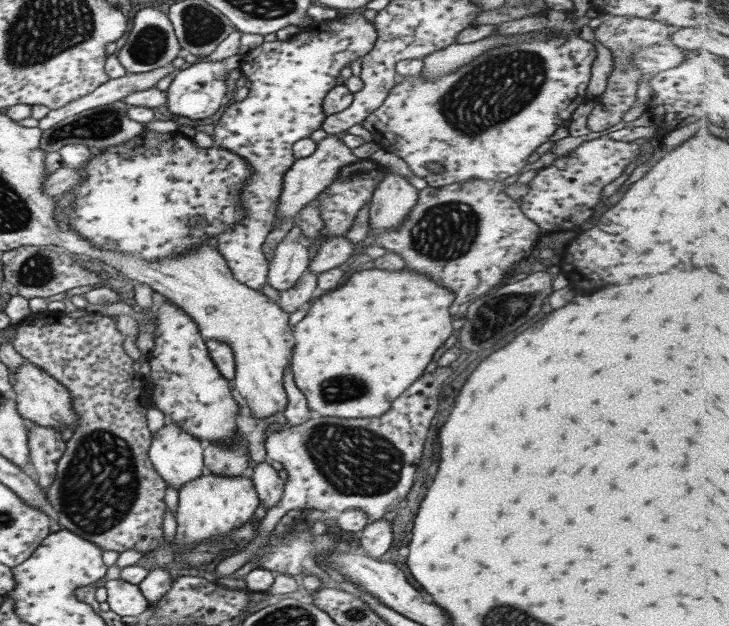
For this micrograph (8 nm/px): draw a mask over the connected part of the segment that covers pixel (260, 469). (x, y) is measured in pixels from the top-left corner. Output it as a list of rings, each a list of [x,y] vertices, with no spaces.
[[[269,460],[258,463],[252,472],[251,477],[253,478],[255,492],[259,501],[266,507],[267,511],[276,507],[284,496],[284,479],[272,467]]]

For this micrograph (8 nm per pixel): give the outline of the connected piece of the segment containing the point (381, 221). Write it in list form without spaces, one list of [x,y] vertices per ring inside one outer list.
[[[384,166],[384,178],[373,192],[369,210],[369,241],[380,230],[392,230],[404,222],[418,202],[419,190],[403,176]]]

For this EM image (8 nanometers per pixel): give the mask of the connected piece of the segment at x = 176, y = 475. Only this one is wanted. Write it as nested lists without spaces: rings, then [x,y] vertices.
[[[168,421],[164,428],[156,430],[152,433],[152,442],[149,448],[149,459],[151,460],[156,472],[160,474],[160,478],[172,486],[172,489],[180,491],[180,486],[188,484],[202,476],[204,470],[203,457],[204,443],[198,437],[192,434],[186,434],[184,430],[180,430],[180,426],[176,426],[174,422]]]

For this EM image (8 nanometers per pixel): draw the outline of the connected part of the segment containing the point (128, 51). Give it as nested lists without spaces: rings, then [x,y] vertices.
[[[150,5],[136,14],[132,32],[126,38],[126,44],[117,53],[117,58],[126,69],[126,73],[136,74],[170,65],[172,60],[178,56],[180,50],[179,41],[168,15],[160,12],[158,7]]]

